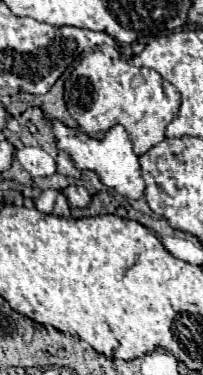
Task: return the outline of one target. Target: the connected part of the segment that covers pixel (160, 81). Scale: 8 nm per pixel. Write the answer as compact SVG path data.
M94 50L82 58L66 80L64 100L68 112L88 136L100 138L110 126L122 124L140 156L164 140L164 128L178 114L180 92L154 70L136 68L122 58L110 58Z

